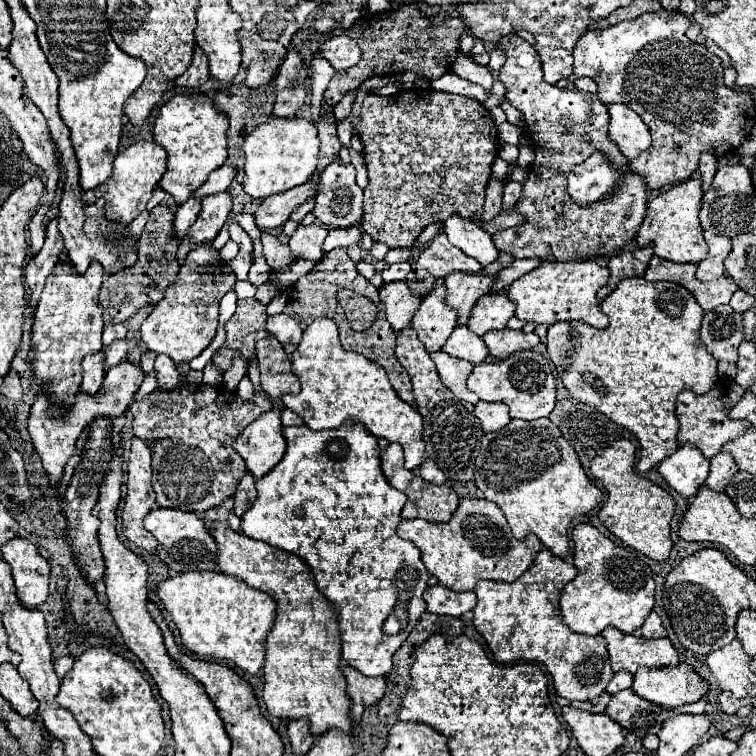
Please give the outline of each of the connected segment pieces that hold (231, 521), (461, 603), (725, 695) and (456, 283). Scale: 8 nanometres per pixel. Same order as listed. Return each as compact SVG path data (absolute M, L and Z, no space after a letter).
M229 498L227 502L223 502L221 506L217 506L217 508L211 508L211 510L207 510L207 512L203 512L203 520L207 520L207 524L215 524L215 522L225 522L229 528L233 528L233 530L239 530L239 518L235 516L235 512L233 512L233 498Z
M435 584L425 590L423 600L427 602L427 610L433 614L449 614L461 616L475 608L475 592L453 592L443 584Z
M723 690L721 696L719 696L719 706L721 706L721 712L725 714L735 714L741 706L745 706L747 702L743 698L735 698L731 692Z
M451 272L445 278L447 286L447 304L459 312L459 324L467 324L469 312L473 304L489 292L489 286L493 284L493 276L479 274L467 274L467 272Z

